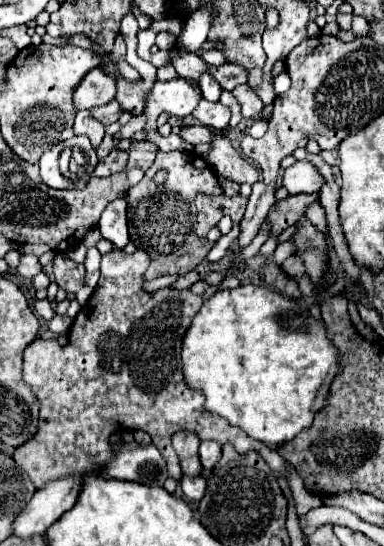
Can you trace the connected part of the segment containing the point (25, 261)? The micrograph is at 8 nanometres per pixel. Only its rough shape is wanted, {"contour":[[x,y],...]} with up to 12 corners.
{"contour":[[28,253],[20,257],[18,273],[32,279],[42,271],[38,257]]}

